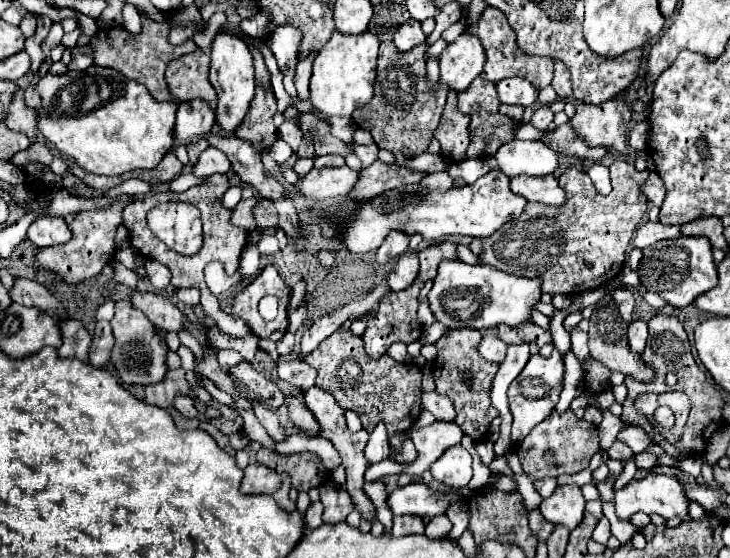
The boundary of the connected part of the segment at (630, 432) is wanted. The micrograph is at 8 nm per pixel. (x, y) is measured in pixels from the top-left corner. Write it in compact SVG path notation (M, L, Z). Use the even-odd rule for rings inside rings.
M627 427L627 429L623 429L619 433L619 439L625 441L633 449L633 453L641 453L641 451L645 451L647 447L651 447L655 443L641 427Z

